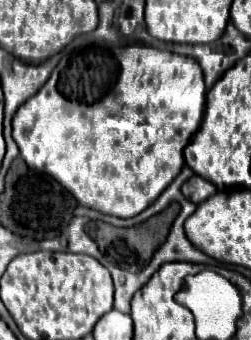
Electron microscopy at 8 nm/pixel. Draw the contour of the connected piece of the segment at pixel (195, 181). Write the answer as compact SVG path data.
M191 176L185 184L183 184L183 194L187 200L191 200L193 204L201 204L203 200L207 200L209 196L213 196L217 192L215 184L211 184L209 180L201 178L201 176Z

